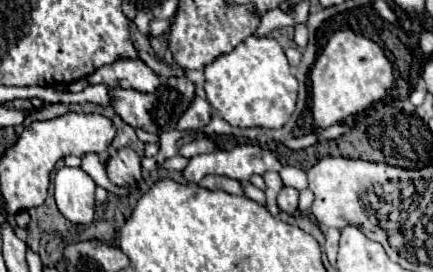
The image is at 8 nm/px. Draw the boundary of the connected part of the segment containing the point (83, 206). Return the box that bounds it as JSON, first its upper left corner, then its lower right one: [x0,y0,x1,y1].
[56,167,94,225]

